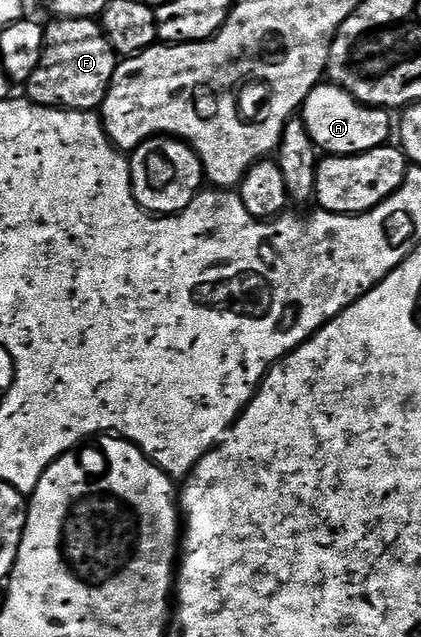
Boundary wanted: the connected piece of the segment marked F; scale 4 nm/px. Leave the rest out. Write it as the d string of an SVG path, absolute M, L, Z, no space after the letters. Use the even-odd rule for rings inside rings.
M66 17L49 22L44 30L42 59L34 75L30 75L26 82L27 100L51 109L99 110L118 64L118 55L112 50L110 39L104 34L103 24L96 19Z

